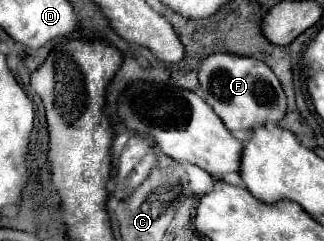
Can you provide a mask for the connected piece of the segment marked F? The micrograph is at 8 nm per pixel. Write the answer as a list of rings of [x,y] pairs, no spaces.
[[[214,53],[202,61],[198,79],[202,91],[206,93],[206,103],[232,133],[250,133],[256,125],[280,123],[286,115],[286,95],[282,85],[272,69],[258,59]]]

